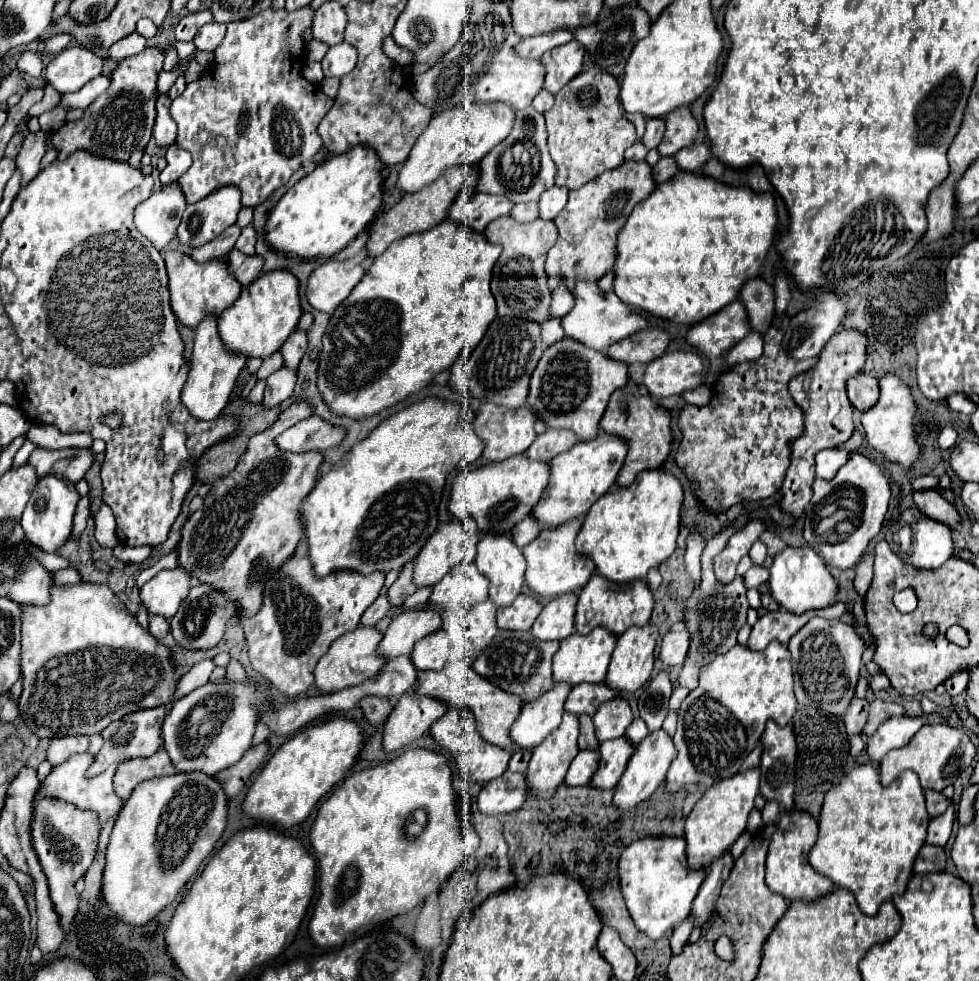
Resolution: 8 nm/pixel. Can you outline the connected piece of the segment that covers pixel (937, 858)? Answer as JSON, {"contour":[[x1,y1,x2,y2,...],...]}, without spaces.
{"contour":[[924,845,914,863,914,873,918,873,918,875,938,873,938,871,944,871,944,865,946,865,944,849,934,847,934,845]]}

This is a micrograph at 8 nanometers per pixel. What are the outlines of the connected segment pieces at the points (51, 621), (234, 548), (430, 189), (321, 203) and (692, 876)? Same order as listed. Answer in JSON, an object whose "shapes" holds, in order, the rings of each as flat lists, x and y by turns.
{"shapes":[[[80,583,74,587,58,587,52,585,52,601,44,607,34,607,34,605,22,605,22,675,24,675,24,691,18,699,20,705,20,715,22,721,28,725,32,733,38,737,66,737,66,735,92,735,102,729,106,729,112,721,122,719,128,713,134,713,138,709,150,709,150,707,160,707,160,705,170,705,174,701,174,691,178,687,180,677,176,675,178,669,172,665,172,653,170,649,160,643,154,635,150,635,140,623,136,621,134,615,128,613,128,609,122,605,122,601,106,587,98,583]],[[308,399,292,403,286,411,280,413,278,421,266,431,258,433,250,439,244,457,238,461,236,469,228,473,224,479,218,479,210,493,204,499,204,507,190,515,186,525,182,527,182,541,178,545,178,563,188,569,202,583,210,583,226,593,228,599,238,603,238,611,242,615,254,615,262,605,262,587,268,581,270,573,276,571,294,551,304,535,304,523,300,515,300,505,314,489,318,481,318,467,322,465,322,453,286,453,274,445,278,433,290,429,290,425,310,417,314,413,314,405]],[[456,165,456,167,450,167,446,169,434,183,430,183,428,187,416,191,416,193,406,193,392,209,388,209,386,213,382,213,380,221,376,219,370,227,370,239,366,243,366,249,372,257,384,253,392,241,400,239,400,237,406,237,406,235,412,235,412,233,422,233,422,231,428,231,432,227,436,227,442,219,448,217,448,211,452,207,452,203,456,201,458,193,466,187,470,191,476,189,476,183,480,179,480,171,478,171,478,165]],[[356,145,348,153,334,155,320,163,312,173,302,177,294,187,290,187,282,199,272,209,268,223,266,223,266,241,284,253,296,253,302,259,312,257,330,257,344,249,358,233,362,233,370,221,374,219,376,211,382,205,382,161,378,161,378,153,368,145]],[[644,837,628,845,620,857,620,887,628,911,640,931,660,939,678,923,690,917,692,901,706,879,706,871,692,869,686,857,684,837]]]}

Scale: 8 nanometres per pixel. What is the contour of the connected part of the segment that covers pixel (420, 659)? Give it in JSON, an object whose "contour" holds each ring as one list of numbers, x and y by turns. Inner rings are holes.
{"contour":[[440,629,438,633,430,633,430,637,422,637,422,641,414,645,412,661,420,671,426,669,438,671,448,661,448,655,450,655,450,637,444,629]]}

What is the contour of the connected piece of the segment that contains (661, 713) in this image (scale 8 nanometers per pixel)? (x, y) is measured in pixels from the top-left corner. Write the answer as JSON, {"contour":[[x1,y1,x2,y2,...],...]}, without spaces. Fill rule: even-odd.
{"contour":[[660,671,638,697,638,711,640,717,646,721,650,733,662,727,662,721,668,713,668,699,672,693,672,681,666,671]]}

